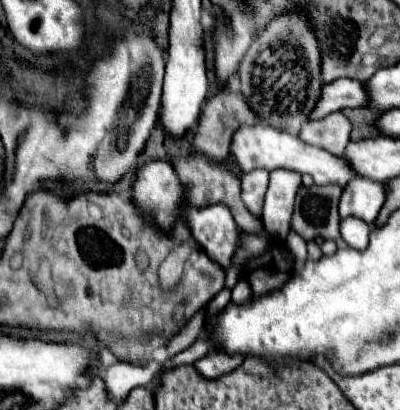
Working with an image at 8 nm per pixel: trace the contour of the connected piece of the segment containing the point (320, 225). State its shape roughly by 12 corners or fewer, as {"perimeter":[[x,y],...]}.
{"perimeter":[[340,185],[302,187],[292,225],[306,243],[322,237],[346,247],[340,237]]}

